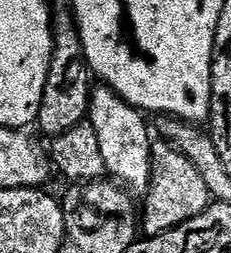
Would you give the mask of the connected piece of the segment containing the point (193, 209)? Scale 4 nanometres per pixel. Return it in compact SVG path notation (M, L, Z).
M160 140L153 143L151 156L151 184L149 193L144 195L143 230L146 235L160 236L176 226L181 226L187 220L199 216L210 206L211 199L207 192L207 184L203 184L203 176L199 176L195 164L187 160L179 151L168 142Z

